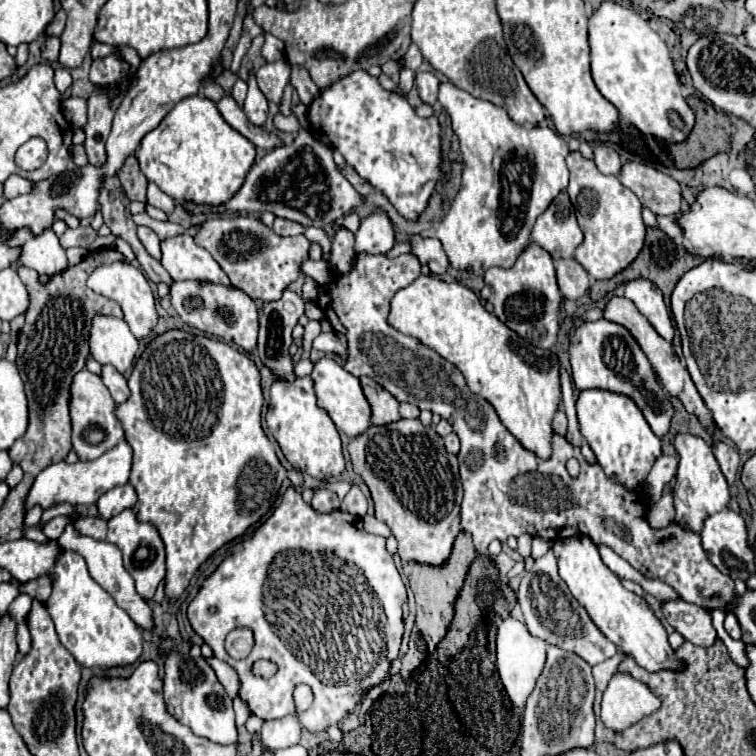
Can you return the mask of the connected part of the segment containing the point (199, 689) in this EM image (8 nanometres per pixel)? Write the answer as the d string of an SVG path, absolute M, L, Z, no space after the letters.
M162 638L158 644L158 654L164 656L164 702L168 714L172 714L178 722L188 726L196 736L208 738L216 744L232 744L238 738L234 726L234 710L232 698L226 694L222 684L218 682L214 670L208 666L204 658L194 662L190 656L182 656L176 650L174 640Z

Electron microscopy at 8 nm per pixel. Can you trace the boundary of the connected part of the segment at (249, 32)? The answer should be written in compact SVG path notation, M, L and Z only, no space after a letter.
M248 10L243 19L242 33L238 45L233 52L233 59L229 68L231 72L237 74L243 56L250 48L253 39L260 34L265 35L265 32L254 22L252 12Z

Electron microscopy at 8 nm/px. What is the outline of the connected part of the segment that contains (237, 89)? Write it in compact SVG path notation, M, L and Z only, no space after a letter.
M236 80L234 88L232 88L232 98L236 100L236 104L238 104L238 106L242 106L242 104L244 104L246 90L248 90L248 84L246 84L246 80Z

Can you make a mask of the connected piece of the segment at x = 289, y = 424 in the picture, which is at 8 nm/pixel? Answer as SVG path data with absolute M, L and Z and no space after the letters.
M310 376L298 378L296 382L274 382L270 386L270 404L266 412L266 424L270 434L280 444L286 460L310 474L316 480L326 480L332 476L340 476L344 472L344 456L342 456L342 442L340 434L328 416L316 404L314 382Z

